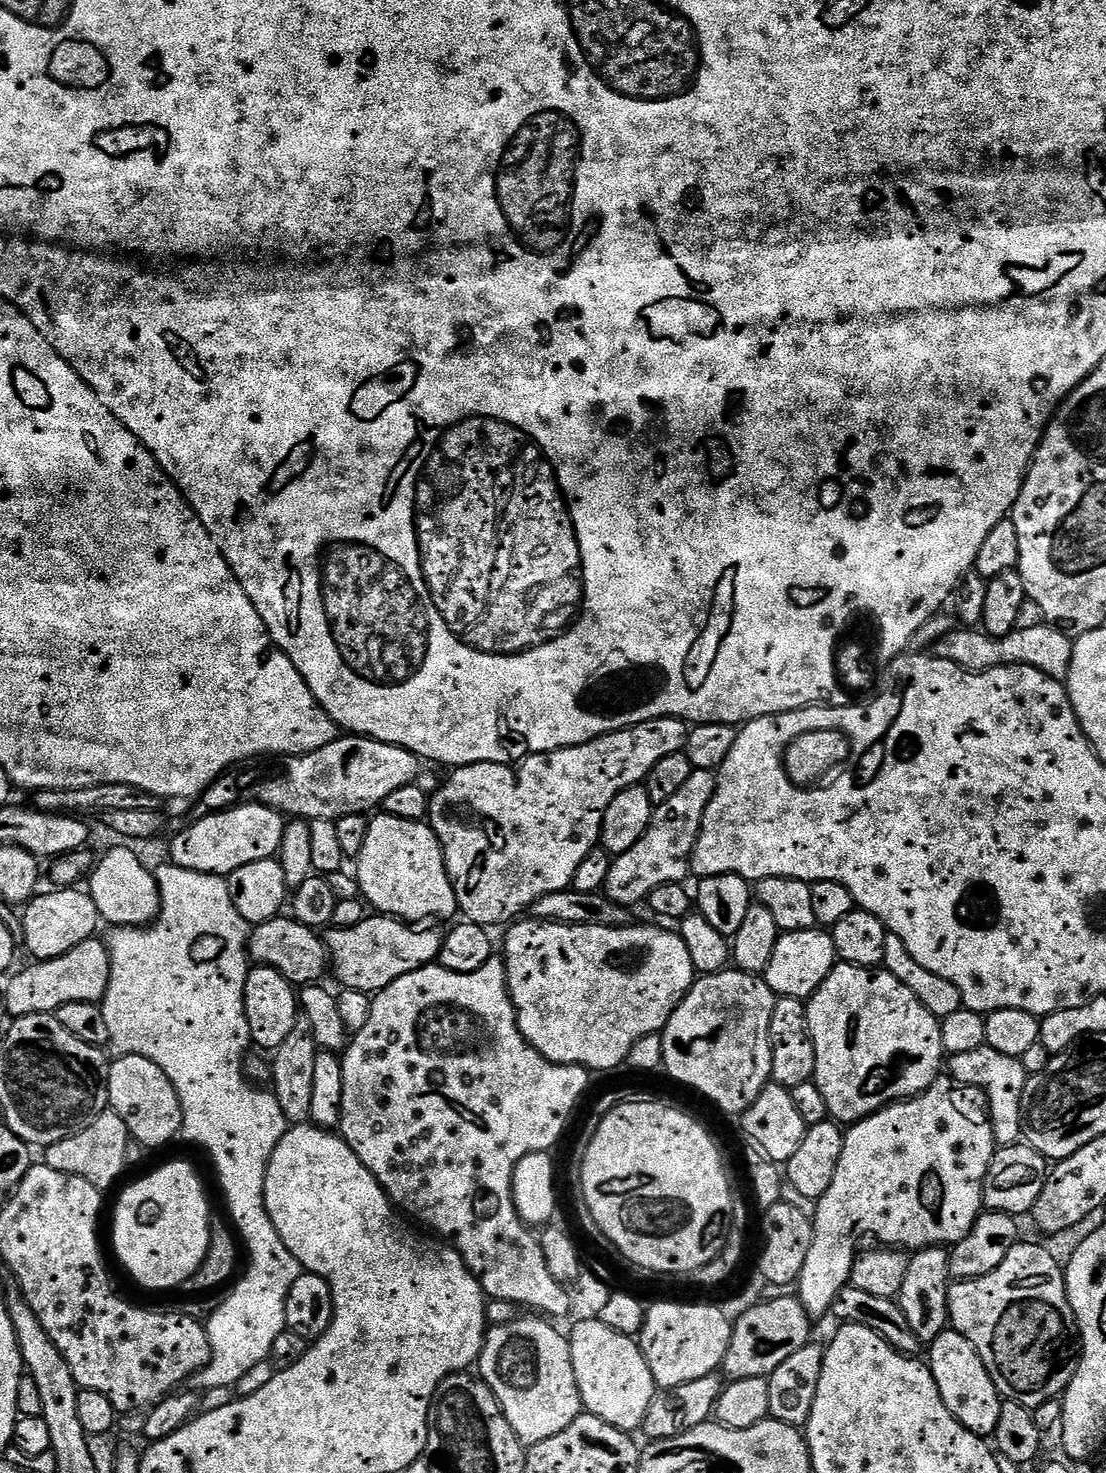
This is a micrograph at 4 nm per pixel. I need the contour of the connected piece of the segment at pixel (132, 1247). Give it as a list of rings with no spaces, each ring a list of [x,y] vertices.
[[[172,1160],[149,1176],[136,1180],[120,1196],[116,1213],[112,1216],[112,1248],[120,1264],[144,1288],[164,1292],[167,1288],[179,1289],[202,1266],[210,1246],[210,1226],[213,1213],[208,1212],[208,1196],[200,1176],[184,1160]]]

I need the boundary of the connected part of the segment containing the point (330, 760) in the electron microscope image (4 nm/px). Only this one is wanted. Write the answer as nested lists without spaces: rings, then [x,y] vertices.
[[[355,734],[341,735],[334,742],[322,746],[313,752],[305,752],[302,756],[284,756],[284,769],[273,776],[264,776],[256,780],[245,790],[245,801],[272,808],[288,818],[303,818],[305,821],[341,820],[344,816],[358,816],[379,809],[394,790],[413,783],[420,772],[422,761],[419,756],[400,748],[397,744],[383,744],[370,736]]]

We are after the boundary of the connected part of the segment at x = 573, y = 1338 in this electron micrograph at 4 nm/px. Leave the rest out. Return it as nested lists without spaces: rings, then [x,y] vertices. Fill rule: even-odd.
[[[598,1318],[578,1321],[567,1338],[583,1411],[624,1432],[635,1433],[635,1428],[637,1431],[643,1425],[658,1393],[639,1343],[631,1336],[610,1330]]]

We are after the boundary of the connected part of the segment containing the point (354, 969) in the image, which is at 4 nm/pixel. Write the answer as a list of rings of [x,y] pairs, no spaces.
[[[372,914],[349,928],[329,927],[322,939],[328,948],[331,975],[336,975],[339,987],[375,994],[390,986],[390,982],[433,963],[439,957],[444,933],[439,923],[430,920],[413,926],[395,916]]]

